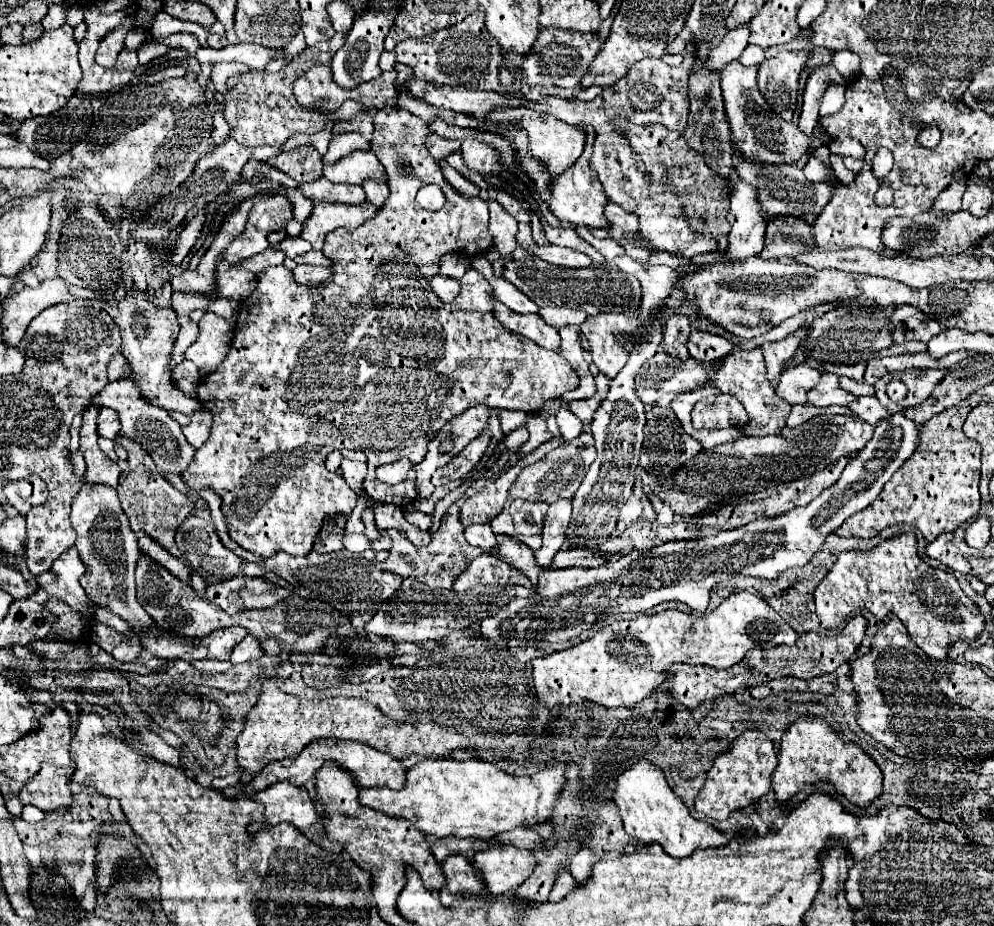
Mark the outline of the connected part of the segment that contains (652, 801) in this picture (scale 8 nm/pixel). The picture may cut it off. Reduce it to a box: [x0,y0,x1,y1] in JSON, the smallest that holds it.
[612,759,726,859]

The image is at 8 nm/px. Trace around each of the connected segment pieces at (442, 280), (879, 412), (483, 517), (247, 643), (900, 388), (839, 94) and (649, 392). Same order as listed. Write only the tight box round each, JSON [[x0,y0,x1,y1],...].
[[432,275,460,303],[848,397,890,425],[460,451,538,527],[230,633,264,663],[887,382,907,402],[820,83,846,117],[636,351,722,405]]

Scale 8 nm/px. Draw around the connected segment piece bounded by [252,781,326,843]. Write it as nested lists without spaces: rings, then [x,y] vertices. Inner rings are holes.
[[[280,781],[280,783],[274,783],[274,785],[254,793],[252,799],[264,803],[264,815],[270,825],[290,821],[310,841],[326,843],[320,815],[316,813],[314,801],[310,799],[310,795],[304,787],[296,787],[290,781]],[[312,827],[316,827],[316,829],[312,829]]]

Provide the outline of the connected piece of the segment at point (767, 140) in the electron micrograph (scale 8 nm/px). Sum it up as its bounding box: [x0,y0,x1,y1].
[722,61,856,183]

